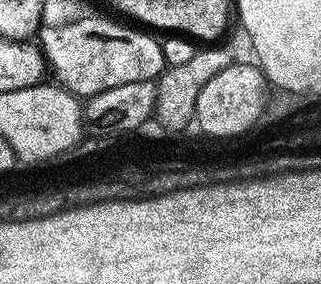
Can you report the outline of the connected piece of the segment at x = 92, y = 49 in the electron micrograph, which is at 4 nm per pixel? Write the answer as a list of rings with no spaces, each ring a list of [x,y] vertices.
[[[97,16],[62,27],[43,25],[40,30],[42,40],[38,44],[57,80],[55,83],[78,98],[91,98],[120,85],[138,84],[138,74],[142,74],[142,66],[138,66],[138,42],[127,42],[121,25],[104,22],[102,18]]]

